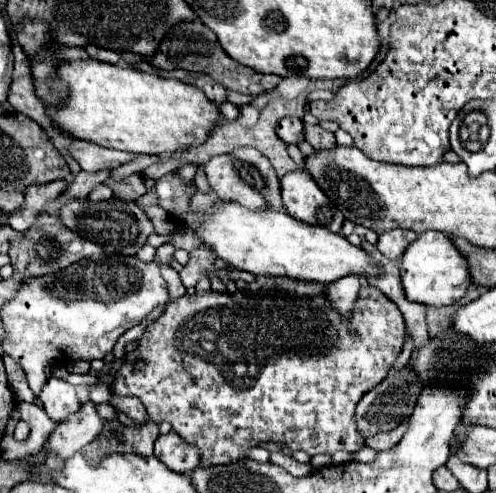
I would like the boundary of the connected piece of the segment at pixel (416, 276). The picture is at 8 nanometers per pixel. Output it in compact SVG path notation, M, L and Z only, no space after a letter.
M426 231L406 247L400 257L400 281L406 299L434 307L456 303L466 295L466 289L472 283L466 259L458 255L452 239L440 231Z

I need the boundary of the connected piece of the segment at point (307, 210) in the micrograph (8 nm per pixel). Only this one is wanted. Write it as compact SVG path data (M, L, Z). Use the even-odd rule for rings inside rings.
M306 171L284 175L280 181L280 195L284 211L294 219L326 227L332 233L340 233L344 215L330 203L330 199Z

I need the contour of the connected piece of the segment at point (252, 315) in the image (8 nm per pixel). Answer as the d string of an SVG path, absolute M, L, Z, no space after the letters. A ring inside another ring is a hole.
M256 277L250 283L250 289L240 291L240 293L228 295L228 293L218 293L214 289L208 289L208 291L198 291L196 295L184 295L180 299L170 301L166 305L164 315L146 327L146 333L138 341L140 347L136 351L132 351L128 355L126 365L122 369L118 369L112 391L116 395L136 395L144 403L152 421L156 421L156 423L168 421L178 435L182 435L188 443L192 443L200 449L204 467L240 461L246 457L244 451L248 447L258 445L260 441L280 441L286 447L306 451L308 455L318 455L318 453L332 455L338 449L348 451L348 453L356 453L364 445L364 439L360 437L360 433L356 429L358 427L356 419L354 419L356 405L362 399L362 395L366 395L366 391L370 391L370 387L378 385L386 377L388 369L392 367L398 353L402 351L404 333L406 333L406 327L404 327L402 313L376 287L362 285L358 299L354 303L352 319L344 319L340 311L328 307L326 285L322 285L322 283L300 281L300 279L290 279L290 277ZM138 361L142 361L142 369L136 369Z

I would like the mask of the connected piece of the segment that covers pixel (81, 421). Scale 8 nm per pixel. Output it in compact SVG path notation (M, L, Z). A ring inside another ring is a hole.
M84 403L78 411L78 415L72 415L70 419L56 425L56 429L50 435L50 443L46 445L46 451L58 453L62 459L72 457L78 449L92 443L104 427L104 419L98 415L94 403Z

